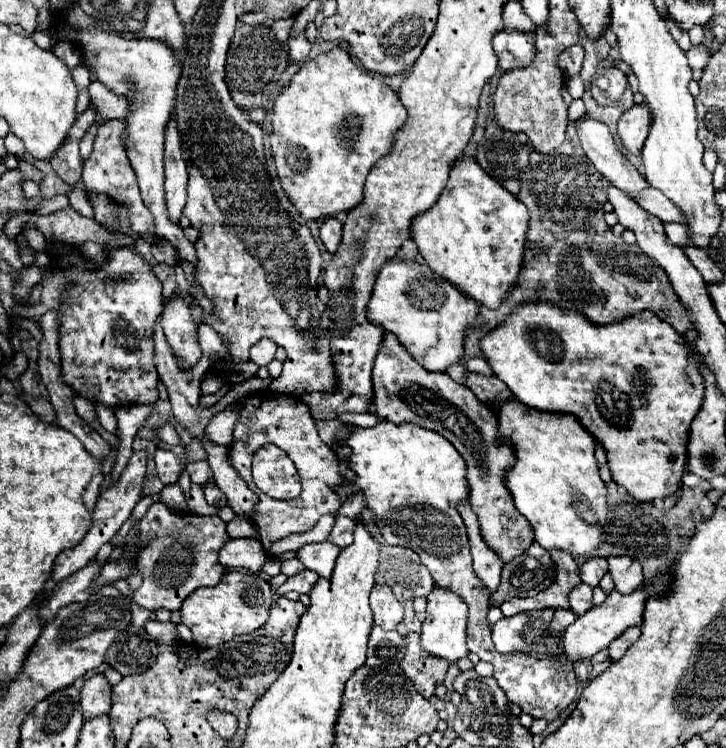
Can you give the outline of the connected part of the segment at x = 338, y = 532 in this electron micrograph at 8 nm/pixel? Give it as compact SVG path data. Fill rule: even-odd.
M335 515L335 525L331 531L331 537L327 537L329 543L337 543L337 547L347 547L353 543L353 519L345 515Z

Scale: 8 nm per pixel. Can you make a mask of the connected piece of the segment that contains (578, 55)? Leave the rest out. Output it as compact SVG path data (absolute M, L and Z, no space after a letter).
M577 43L577 45L571 45L567 51L563 51L559 55L559 67L565 71L565 81L579 73L581 71L581 63L583 63L583 55L585 55L585 49Z

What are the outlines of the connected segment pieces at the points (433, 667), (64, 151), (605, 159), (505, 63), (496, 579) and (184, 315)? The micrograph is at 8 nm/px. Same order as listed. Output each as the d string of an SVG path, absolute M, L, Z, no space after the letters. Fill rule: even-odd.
M409 631L405 637L405 657L399 663L399 667L405 671L405 675L415 683L417 691L429 699L435 691L435 685L445 679L447 663L443 659L435 659L433 655L427 655L419 645L419 635Z
M89 103L89 107L85 109L85 113L75 121L75 125L69 131L69 139L65 141L65 145L51 157L51 167L57 171L57 175L69 183L75 185L81 181L81 155L79 155L79 141L83 137L83 133L87 131L87 127L93 123L95 119L95 111L93 111L93 103Z
M583 119L577 127L581 147L597 171L607 177L607 181L619 187L625 193L641 195L641 191L649 189L651 185L647 179L627 161L627 157L617 149L609 127L601 121Z
M501 31L493 39L493 49L497 53L501 71L527 67L535 55L535 35L531 31Z
M469 501L459 505L459 513L461 513L461 517L463 517L465 525L467 525L467 533L469 533L469 547L471 547L471 555L473 555L473 571L483 581L483 585L489 589L489 593L495 593L499 583L501 583L501 567L503 567L503 563L483 543L483 539L479 535L479 521L477 521Z
M171 295L167 299L161 313L161 327L175 357L183 359L187 365L195 365L201 357L201 347L195 337L197 329L191 319L191 309L183 297Z

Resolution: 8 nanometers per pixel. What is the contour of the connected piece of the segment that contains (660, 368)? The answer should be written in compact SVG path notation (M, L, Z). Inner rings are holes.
M527 303L527 305L521 305L519 309L513 311L513 315L503 325L493 329L481 341L481 349L487 355L487 361L489 361L489 365L493 369L493 373L511 389L511 393L521 403L531 405L533 409L541 409L541 411L559 411L559 413L575 415L579 419L579 423L605 447L613 481L623 485L633 499L639 499L639 501L645 501L645 503L653 503L655 499L665 499L665 497L671 497L671 495L679 495L681 479L687 473L689 427L691 427L693 417L699 413L699 407L703 405L703 397L705 397L705 379L703 379L701 369L699 369L701 357L693 355L693 351L689 347L691 345L683 335L679 335L669 323L663 323L653 313L641 313L641 315L629 317L627 321L613 323L613 325L593 325L583 315L559 311L559 307L555 307L553 303Z

